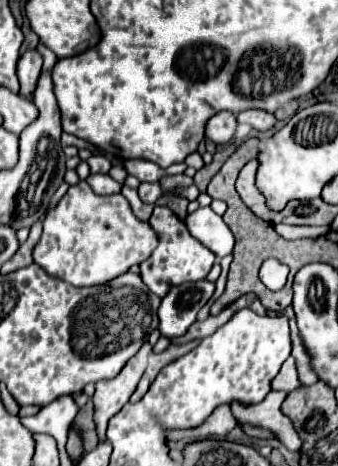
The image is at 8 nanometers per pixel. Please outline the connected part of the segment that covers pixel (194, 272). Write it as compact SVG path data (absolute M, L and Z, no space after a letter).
M154 206L154 212L150 216L150 224L158 234L158 246L152 252L152 256L148 260L144 260L144 264L140 264L140 276L144 280L144 284L160 298L164 298L168 294L168 290L172 286L180 286L184 282L194 282L194 280L204 280L210 272L210 268L216 262L216 254L212 250L208 250L200 240L196 240L184 220L180 220L170 208L166 206Z

